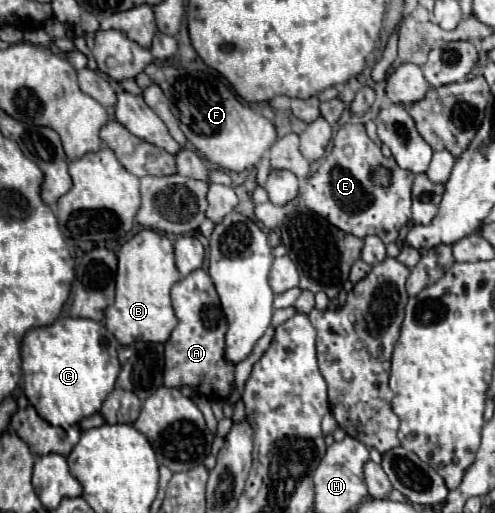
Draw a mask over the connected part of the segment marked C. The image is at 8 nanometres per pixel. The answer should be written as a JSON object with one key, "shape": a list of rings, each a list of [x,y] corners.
{"shape":[[[58,318],[50,326],[28,330],[22,340],[22,372],[30,404],[46,422],[60,428],[100,412],[120,372],[116,346],[108,328],[88,318]]]}

